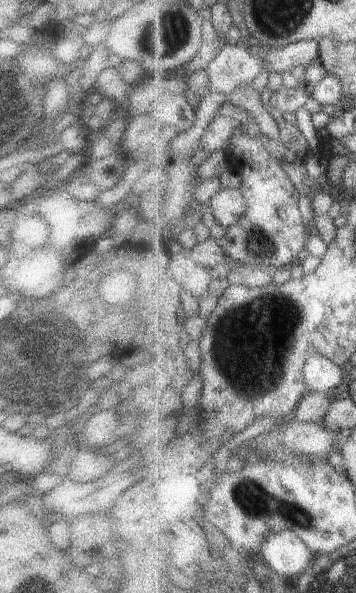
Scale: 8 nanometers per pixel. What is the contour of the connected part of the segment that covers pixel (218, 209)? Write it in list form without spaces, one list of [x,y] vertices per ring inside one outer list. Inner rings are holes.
[[[226,188],[220,189],[218,194],[211,198],[208,206],[211,208],[214,221],[227,228],[242,218],[247,209],[247,200],[240,188]]]

